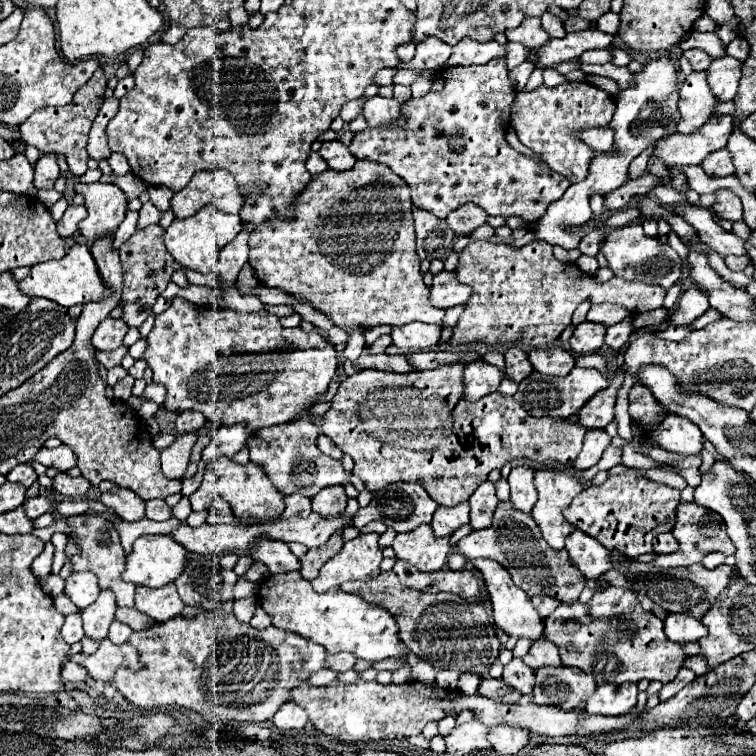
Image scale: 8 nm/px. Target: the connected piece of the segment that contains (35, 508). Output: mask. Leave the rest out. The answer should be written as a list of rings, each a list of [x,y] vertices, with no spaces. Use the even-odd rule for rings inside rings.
[[[39,495],[34,496],[34,498],[26,498],[22,506],[26,510],[26,516],[30,520],[34,520],[34,518],[38,518],[38,516],[48,512],[53,505],[46,497]]]

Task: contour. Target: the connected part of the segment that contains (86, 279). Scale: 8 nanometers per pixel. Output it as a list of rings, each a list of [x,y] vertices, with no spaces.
[[[74,244],[68,254],[60,260],[52,262],[40,262],[32,266],[30,274],[18,282],[20,290],[32,298],[48,298],[60,306],[76,306],[76,304],[88,304],[96,300],[104,300],[104,296],[110,296],[108,286],[102,282],[102,276],[96,268],[96,262],[90,254],[90,248],[86,244]]]

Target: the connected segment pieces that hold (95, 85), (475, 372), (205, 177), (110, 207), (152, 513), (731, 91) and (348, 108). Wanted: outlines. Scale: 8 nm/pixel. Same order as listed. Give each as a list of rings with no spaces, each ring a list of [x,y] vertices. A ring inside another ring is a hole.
[[[98,68],[92,74],[92,78],[88,80],[88,84],[84,84],[82,88],[76,90],[76,96],[72,98],[70,104],[42,108],[40,112],[32,114],[24,124],[20,124],[18,128],[20,128],[22,140],[26,144],[36,146],[42,154],[46,154],[46,152],[64,154],[70,172],[76,174],[76,176],[82,176],[88,170],[86,168],[86,160],[88,160],[88,152],[86,152],[88,134],[90,134],[92,122],[94,122],[94,118],[98,114],[98,108],[104,102],[104,90],[106,90],[106,76],[104,76],[102,68]]]
[[[474,360],[464,370],[464,384],[466,384],[464,394],[468,400],[474,402],[490,392],[496,392],[502,378],[504,378],[504,374],[496,366],[488,364],[484,360]]]
[[[226,170],[196,172],[186,188],[174,192],[170,208],[176,218],[188,218],[202,206],[214,204],[218,210],[238,214],[242,208],[242,194],[232,174]]]
[[[78,182],[74,190],[84,196],[86,208],[88,208],[86,220],[80,222],[80,234],[86,236],[88,240],[114,234],[118,224],[126,216],[126,206],[128,206],[126,194],[112,182],[106,182],[106,184]]]
[[[148,500],[146,502],[146,518],[150,520],[168,520],[172,510],[166,506],[164,500]]]
[[[732,56],[712,60],[708,68],[708,84],[720,100],[726,102],[736,96],[738,84],[740,84],[740,68],[742,68],[742,62]]]
[[[362,96],[362,98],[356,98],[356,100],[350,100],[350,102],[346,102],[344,106],[342,106],[342,112],[340,112],[340,118],[344,120],[344,122],[350,122],[350,120],[354,120],[360,112],[362,112],[362,104],[366,102],[366,98]]]

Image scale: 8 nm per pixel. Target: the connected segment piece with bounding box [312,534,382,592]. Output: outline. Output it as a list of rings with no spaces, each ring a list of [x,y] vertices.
[[[360,534],[358,538],[344,542],[342,550],[332,556],[312,582],[316,592],[336,588],[346,580],[370,580],[380,574],[382,550],[378,546],[380,534]]]

